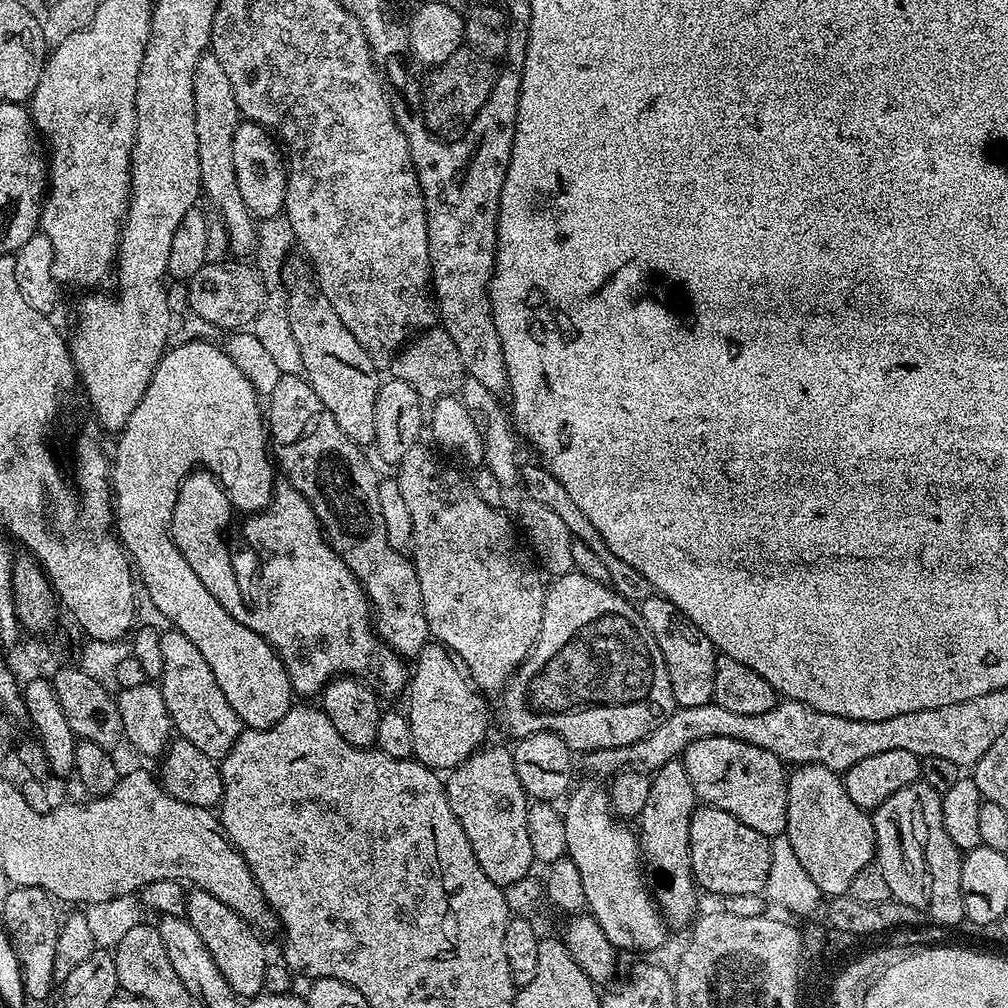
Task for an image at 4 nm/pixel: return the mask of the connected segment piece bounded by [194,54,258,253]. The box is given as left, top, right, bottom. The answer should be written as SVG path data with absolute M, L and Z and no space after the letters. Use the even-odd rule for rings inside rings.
M201 56L194 70L194 131L198 134L200 186L207 203L221 214L229 234L231 251L251 253L256 246L258 224L239 193L233 157L235 130L241 121L238 102L234 102L234 90L230 87L230 78L226 78L226 70L222 70L216 56Z

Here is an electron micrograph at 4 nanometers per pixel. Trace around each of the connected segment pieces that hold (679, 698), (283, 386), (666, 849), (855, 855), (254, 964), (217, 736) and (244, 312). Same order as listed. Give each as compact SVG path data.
M653 594L638 604L642 618L654 638L658 642L658 650L662 650L662 658L666 662L666 670L670 674L670 690L674 694L677 705L702 706L714 700L714 666L718 655L715 646L670 602L665 596Z
M281 374L278 378L274 390L266 397L266 427L270 437L270 452L283 479L298 490L306 502L310 502L328 543L342 558L342 562L350 566L368 595L376 635L385 640L401 658L416 657L430 640L426 614L422 610L422 590L418 586L418 574L411 559L405 553L394 550L394 546L390 546L390 538L386 538L386 521L382 519L382 506L378 503L380 480L371 462L364 457L365 449L339 428L338 422L334 422L334 414L326 410L322 398L314 394L303 375Z
M683 759L671 760L666 762L666 766L656 769L652 776L650 795L646 797L646 806L642 806L638 817L638 839L643 863L664 875L664 889L660 896L658 894L658 905L665 921L672 926L691 925L697 915L698 885L692 875L690 858L690 822L697 807L696 791L686 774Z
M802 764L791 769L786 835L806 874L814 878L814 886L828 898L847 896L858 870L873 863L876 854L871 815L854 806L850 794L846 794L841 773L832 772L821 764Z
M196 888L187 893L188 901L184 907L184 916L198 930L202 942L206 942L206 950L210 950L210 958L214 958L214 966L222 970L222 978L230 982L237 997L251 998L264 991L264 979L270 963L270 957L264 953L264 944L249 921L243 920L226 902L218 902L214 894Z
M164 630L160 633L160 641L162 674L158 678L158 687L166 702L173 729L183 739L194 742L194 746L198 746L198 750L202 750L202 754L206 754L211 760L223 760L242 731L238 714L234 714L230 702L226 702L226 694L222 694L218 686L214 670L210 670L210 662L202 658L198 646L194 646L194 642L186 638L186 634Z
M227 258L216 263L205 263L198 270L198 274L194 274L191 280L187 281L188 287L188 306L191 312L198 314L200 318L204 318L213 329L232 328L228 330L244 330L255 321L256 315L264 309L264 279L260 276L260 272L251 264L239 264L236 258Z

